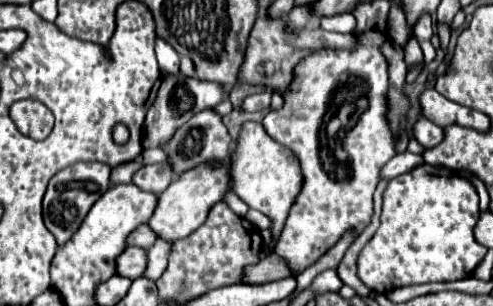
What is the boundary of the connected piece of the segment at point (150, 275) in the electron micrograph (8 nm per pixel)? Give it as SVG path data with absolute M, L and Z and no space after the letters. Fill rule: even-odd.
M157 239L153 243L153 247L147 249L147 269L143 273L143 277L155 281L157 277L161 277L161 273L167 267L167 255L169 255L171 243L165 243L163 239Z

